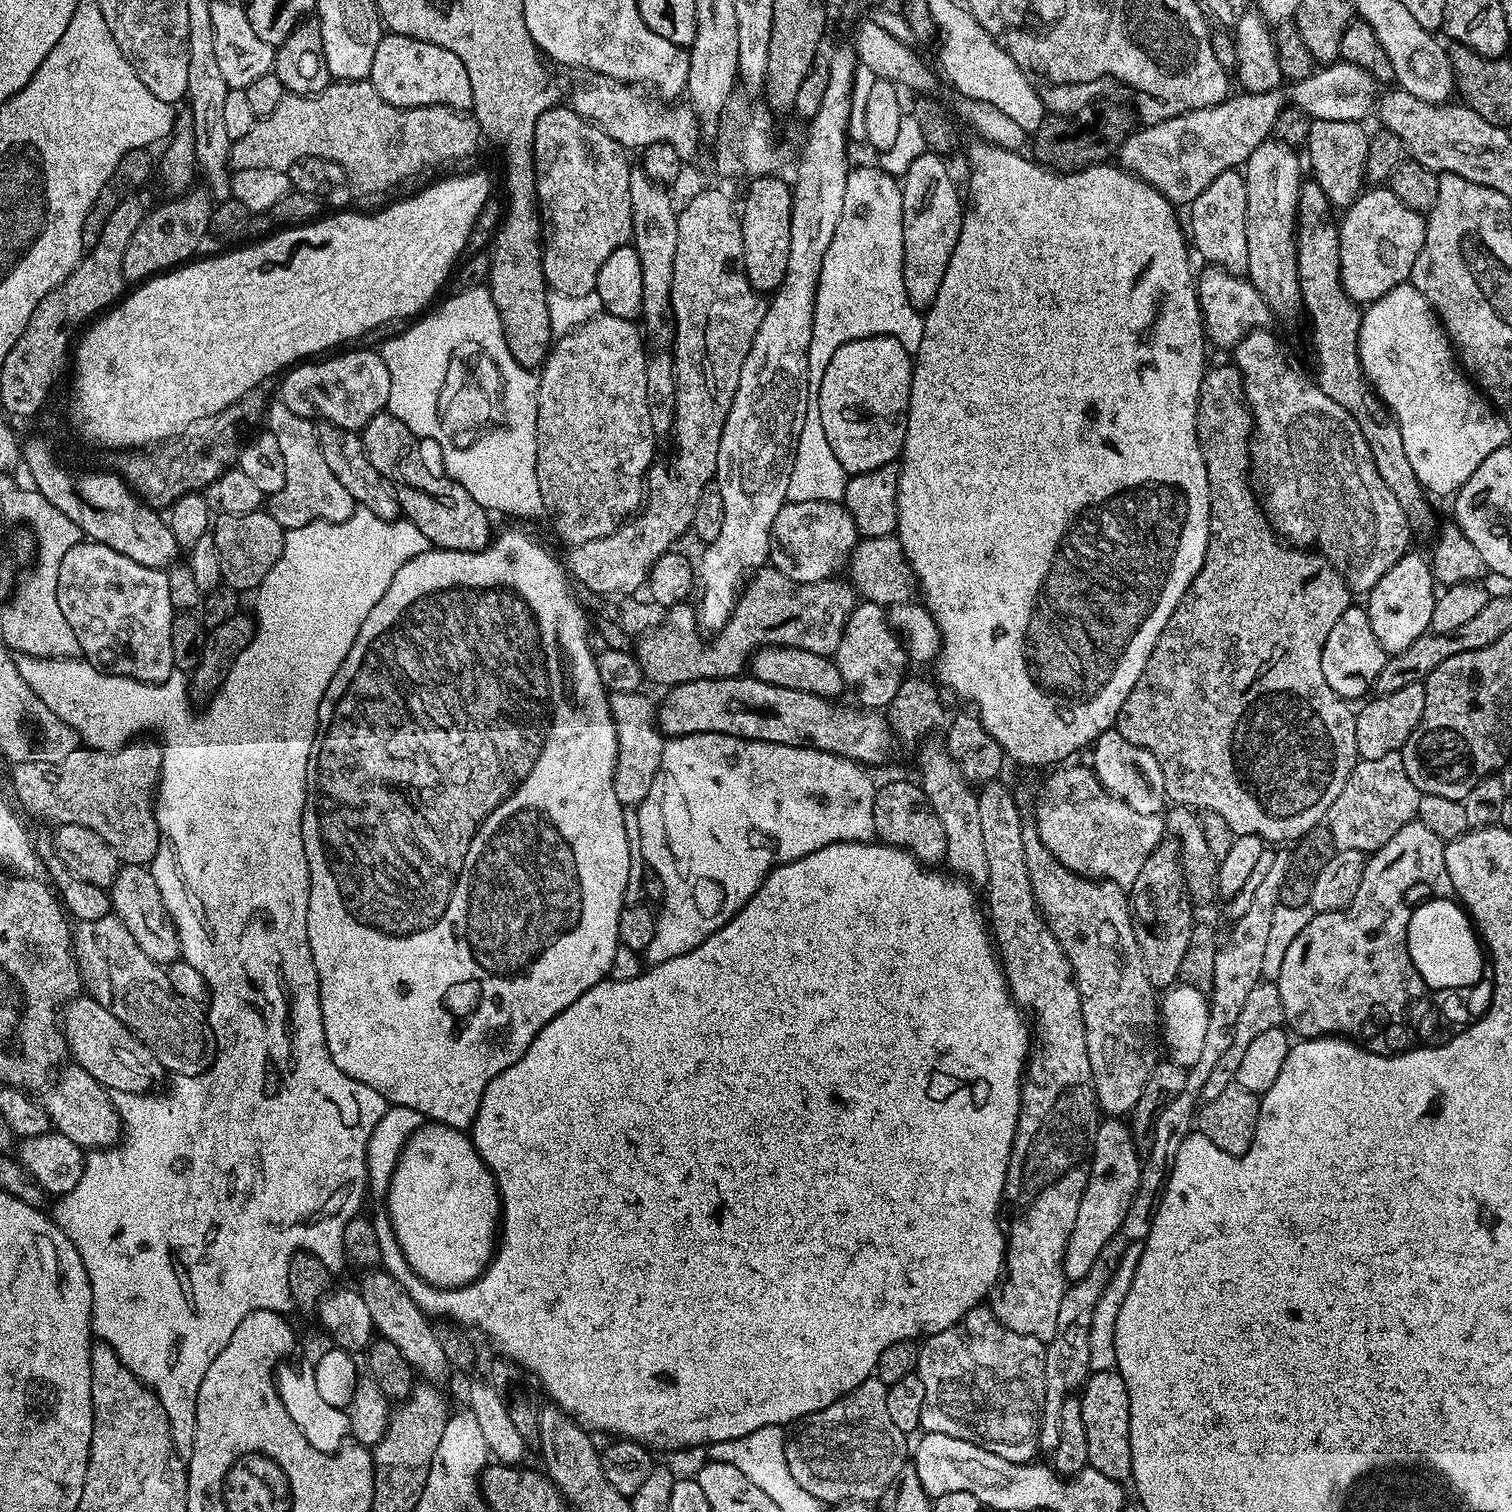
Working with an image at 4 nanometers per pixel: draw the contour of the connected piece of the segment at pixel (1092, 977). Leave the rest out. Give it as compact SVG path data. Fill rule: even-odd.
M1035 823L1024 824L1022 846L1026 874L1036 899L1036 907L1072 963L1076 989L1080 991L1080 1009L1086 1030L1086 1054L1090 1058L1094 1099L1101 1113L1108 1112L1104 1114L1112 1118L1127 1117L1142 1096L1142 1090L1158 1062L1158 1000L1156 996L1152 997L1152 984L1148 981L1151 979L1140 960L1140 947L1132 929L1129 893L1109 880L1093 880L1062 866L1062 862L1058 862L1058 858L1054 858L1054 854L1050 854L1050 850L1046 850L1040 841Z

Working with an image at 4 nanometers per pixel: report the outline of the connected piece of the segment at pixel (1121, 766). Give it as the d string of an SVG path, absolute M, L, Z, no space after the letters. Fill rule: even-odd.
M1109 730L1096 739L1091 752L1090 767L1099 778L1100 785L1110 795L1126 802L1126 806L1130 806L1130 810L1136 810L1138 814L1157 814L1161 811L1160 807L1166 804L1164 779L1162 770L1150 750L1134 746L1126 742L1120 732Z

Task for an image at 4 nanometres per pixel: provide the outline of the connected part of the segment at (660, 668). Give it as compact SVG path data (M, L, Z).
M765 566L745 583L736 602L736 611L722 626L720 632L711 637L709 644L700 641L701 629L696 627L697 609L691 603L681 602L671 605L663 613L663 620L656 628L645 632L635 641L634 655L639 660L643 679L663 686L685 684L691 680L721 680L741 675L751 661L753 653L760 648L801 648L811 654L831 657L844 633L844 622L856 609L858 597L851 583L829 578L817 584L794 582L787 571Z

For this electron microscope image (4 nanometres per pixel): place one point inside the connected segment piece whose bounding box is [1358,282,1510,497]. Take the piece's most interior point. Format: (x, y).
(1448, 428)

